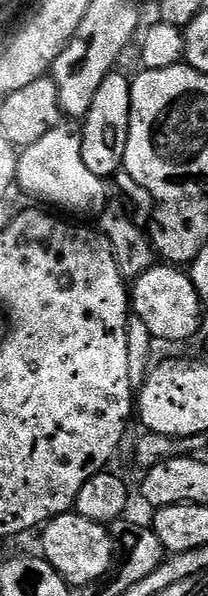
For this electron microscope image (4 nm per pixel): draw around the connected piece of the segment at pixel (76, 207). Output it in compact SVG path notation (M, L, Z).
M64 120L55 126L42 140L35 144L23 147L16 160L16 181L19 189L24 189L32 198L48 208L68 214L93 214L99 216L103 213L110 201L108 194L109 183L103 178L94 176L82 160L81 127L75 121Z

